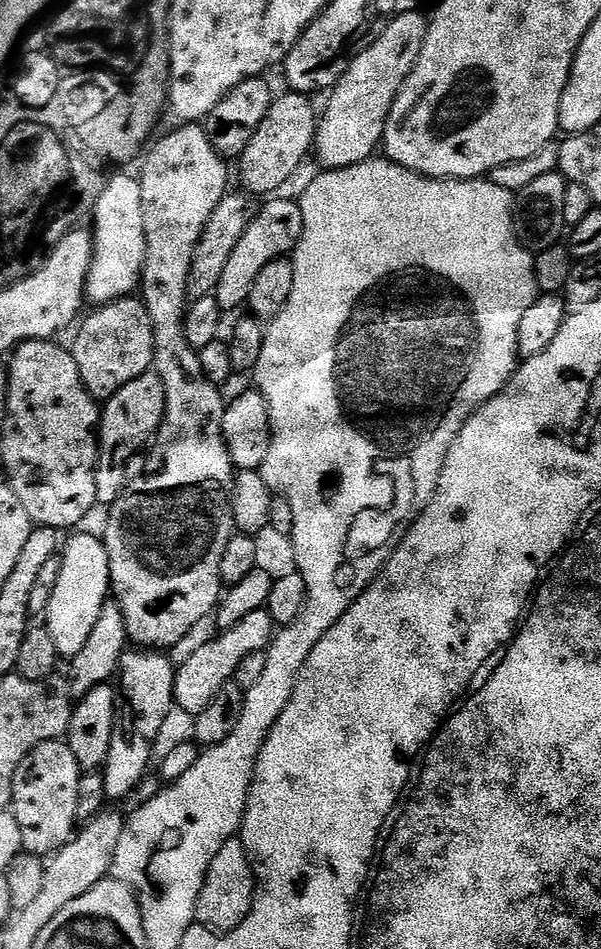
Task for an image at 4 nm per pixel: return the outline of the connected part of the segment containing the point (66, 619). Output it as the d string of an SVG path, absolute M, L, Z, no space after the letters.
M99 535L72 536L63 545L60 561L62 570L58 574L58 586L50 594L46 627L60 657L71 658L86 646L86 638L90 638L90 630L94 630L94 622L98 622L98 614L102 614L102 606L110 598L110 558Z

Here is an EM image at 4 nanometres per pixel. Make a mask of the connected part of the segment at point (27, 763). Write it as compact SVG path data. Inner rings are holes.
M63 739L42 742L18 766L10 811L18 818L25 853L48 858L72 839L78 828L76 811L81 775L78 758L74 758L74 750Z

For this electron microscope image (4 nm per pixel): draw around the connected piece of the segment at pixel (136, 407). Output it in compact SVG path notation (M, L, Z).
M152 370L143 372L134 378L134 382L126 382L126 386L122 386L122 390L103 405L96 457L96 499L101 505L111 506L124 495L128 463L135 458L136 451L160 431L165 410L166 390L162 386L162 378Z

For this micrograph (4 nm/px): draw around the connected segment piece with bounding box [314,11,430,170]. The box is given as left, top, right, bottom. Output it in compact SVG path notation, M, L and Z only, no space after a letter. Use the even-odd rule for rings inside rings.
M401 11L388 21L386 30L373 44L369 44L368 47L351 57L350 63L352 65L345 72L343 69L335 88L331 89L330 95L327 97L327 99L329 98L328 109L325 112L323 109L316 129L314 156L320 159L321 165L319 167L321 169L349 168L364 160L371 160L375 153L372 151L375 148L377 151L381 147L388 115L406 82L406 78L412 73L418 62L418 54L422 54L422 46L426 42L430 23L429 17L424 17L420 12L403 12Z

